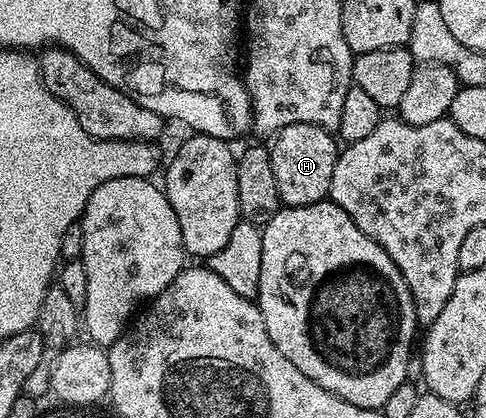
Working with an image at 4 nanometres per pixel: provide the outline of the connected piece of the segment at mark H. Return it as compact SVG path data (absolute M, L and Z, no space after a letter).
M290 123L275 134L271 141L274 183L278 183L281 202L291 207L325 200L330 191L330 179L334 179L338 156L337 138L327 129L314 127L314 123Z

